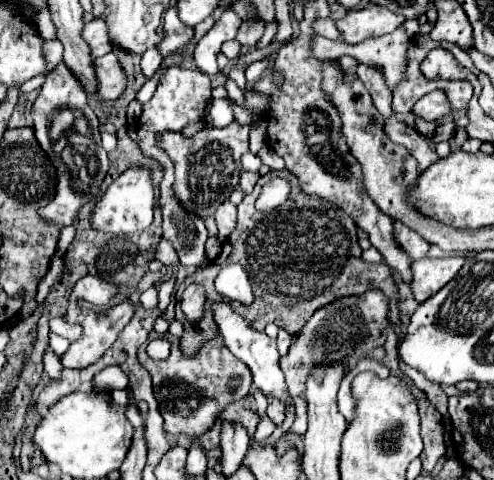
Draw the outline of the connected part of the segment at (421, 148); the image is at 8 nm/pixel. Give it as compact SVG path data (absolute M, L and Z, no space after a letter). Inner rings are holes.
M394 115L384 117L384 133L388 139L392 139L398 145L404 145L420 163L420 169L424 171L428 165L432 165L438 155L434 149L430 149L428 141L414 129L404 123L400 123Z

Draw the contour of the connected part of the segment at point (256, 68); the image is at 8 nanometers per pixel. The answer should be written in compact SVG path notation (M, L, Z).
M266 56L263 60L252 63L250 66L247 67L245 70L245 77L247 79L247 82L257 82L259 79L265 75L267 69L270 65L270 56Z

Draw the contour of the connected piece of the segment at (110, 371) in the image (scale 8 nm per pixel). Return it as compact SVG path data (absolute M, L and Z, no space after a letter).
M106 367L94 375L94 387L102 391L114 391L128 387L128 375L120 367Z

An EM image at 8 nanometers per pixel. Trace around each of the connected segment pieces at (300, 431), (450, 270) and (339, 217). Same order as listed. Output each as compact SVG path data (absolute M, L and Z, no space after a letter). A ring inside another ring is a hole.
M294 397L296 401L296 421L292 423L292 427L286 433L296 433L296 435L304 435L306 433L306 401L300 397Z
M424 257L412 263L410 289L412 289L414 299L418 303L424 303L430 295L440 291L448 281L452 281L462 265L464 265L462 257L444 257L444 259Z
M274 171L268 175L262 175L256 181L254 191L242 199L238 205L238 227L236 231L224 241L222 251L218 259L214 259L206 269L198 269L192 277L186 277L174 293L176 298L175 319L184 325L184 333L180 337L180 351L188 357L196 355L204 342L212 339L218 333L211 310L212 303L223 302L223 297L216 291L214 279L216 279L216 263L240 263L246 273L250 275L252 287L254 287L254 305L244 307L240 303L232 303L232 309L240 313L256 331L262 331L266 323L280 323L286 325L286 331L296 335L300 327L310 319L310 315L334 299L346 297L346 295L362 295L366 289L382 289L390 301L390 323L398 323L398 289L392 281L390 267L386 263L366 263L362 259L362 249L358 245L356 237L356 225L354 221L340 211L338 207L332 207L330 203L306 195L296 179L292 183L292 195L290 199L276 211L260 213L254 207L254 201L266 181L270 177L288 177L290 171ZM190 283L200 283L206 287L206 303L204 317L196 325L190 325L186 321L181 310L180 300L184 287Z

